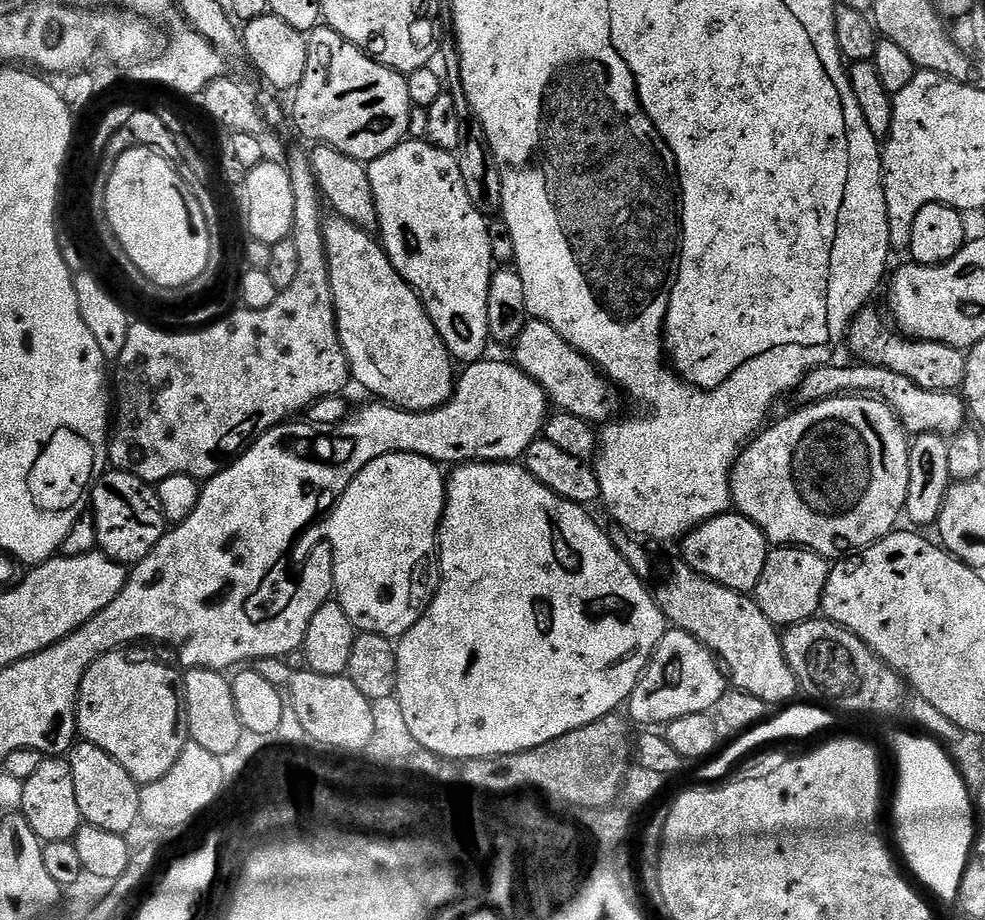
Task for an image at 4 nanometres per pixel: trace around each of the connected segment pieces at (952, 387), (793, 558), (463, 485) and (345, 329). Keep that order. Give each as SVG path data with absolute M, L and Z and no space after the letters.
M865 310L852 321L846 344L852 347L854 355L860 356L856 358L869 364L879 364L886 370L894 370L894 374L902 374L902 378L914 382L922 390L956 392L963 385L966 374L963 351L945 344L929 344L926 340L905 338L899 331L889 328L884 328L878 313Z
M773 547L766 558L766 566L762 566L762 578L758 578L755 602L774 625L791 626L806 622L821 611L829 571L830 561L809 548Z
M477 462L475 464L461 464L455 469L456 472L447 477L448 496L444 499L444 517L440 519L440 534L438 537L438 583L436 586L436 597L430 602L430 606L422 614L422 618L408 631L404 636L399 637L396 644L396 661L398 662L398 674L396 675L396 698L401 703L403 717L410 728L410 734L414 739L426 750L432 751L433 754L442 756L447 760L455 762L463 762L466 760L490 759L494 756L504 756L518 754L522 751L528 751L534 747L540 747L543 744L551 745L552 741L562 738L563 735L570 731L576 731L580 727L590 726L592 723L598 722L602 717L608 716L617 711L620 704L623 705L632 696L632 691L638 686L641 676L648 669L648 664L652 660L654 650L662 642L666 631L666 621L662 610L656 605L656 597L643 583L645 582L641 576L634 574L634 570L630 570L630 566L626 562L626 558L622 558L622 554L618 554L618 550L614 546L614 542L609 538L607 531L591 516L589 509L583 504L575 504L566 498L562 498L558 494L554 494L546 486L542 486L542 482L538 482L538 478L534 478L524 469L523 463L520 462Z
M335 214L329 215L324 222L324 249L328 259L328 273L330 274L330 290L332 291L332 301L336 307L336 329L340 335L340 345L344 347L344 353L348 359L348 371L351 379L356 380L368 392L373 392L377 401L392 404L395 408L404 408L407 412L428 412L432 408L440 408L452 396L454 387L454 372L452 376L452 367L454 361L452 355L448 353L448 348L442 342L434 322L428 317L428 311L420 301L420 295L416 293L415 288L411 288L398 274L398 270L390 262L390 258L384 252L381 241L377 239L371 231L359 228L358 225L343 220L341 216Z

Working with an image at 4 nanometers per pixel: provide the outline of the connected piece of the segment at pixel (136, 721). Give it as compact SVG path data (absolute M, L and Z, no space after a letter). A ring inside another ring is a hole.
M120 650L107 652L86 670L80 683L80 698L76 701L76 726L79 735L87 743L106 750L106 754L110 754L110 758L114 758L118 766L122 766L122 770L130 774L130 778L143 786L149 781L162 779L182 754L186 743L186 736L182 731L182 696L177 688L178 672L176 676L174 669L167 668L164 664L155 664L152 660L135 664L122 653ZM147 764L148 776L143 772Z

